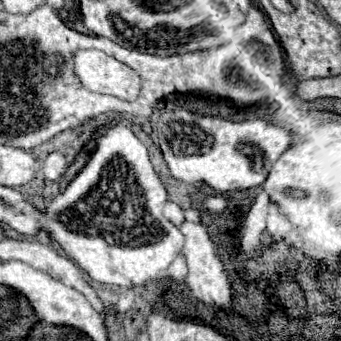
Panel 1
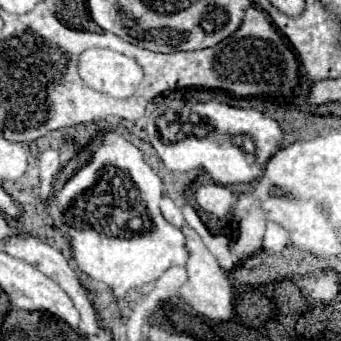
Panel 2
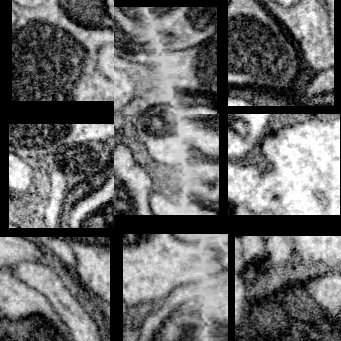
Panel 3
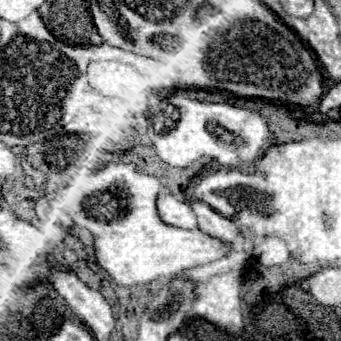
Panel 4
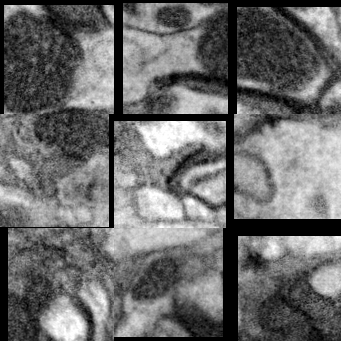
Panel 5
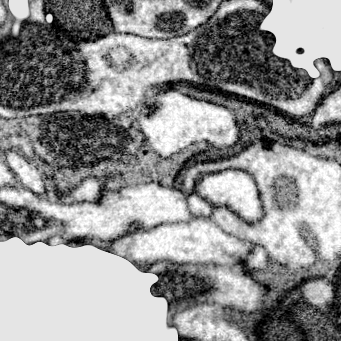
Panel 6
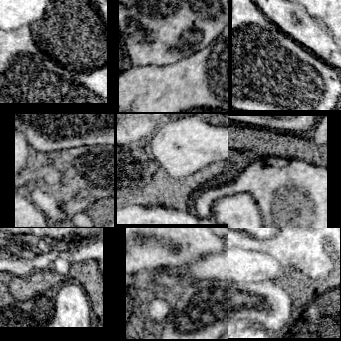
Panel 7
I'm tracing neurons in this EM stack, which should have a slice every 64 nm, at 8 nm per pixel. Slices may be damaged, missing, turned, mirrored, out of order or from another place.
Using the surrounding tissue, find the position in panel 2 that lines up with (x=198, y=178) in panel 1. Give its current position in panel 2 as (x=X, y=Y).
(x=195, y=167)

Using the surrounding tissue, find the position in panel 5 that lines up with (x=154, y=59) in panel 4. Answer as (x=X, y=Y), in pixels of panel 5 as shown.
(x=157, y=33)

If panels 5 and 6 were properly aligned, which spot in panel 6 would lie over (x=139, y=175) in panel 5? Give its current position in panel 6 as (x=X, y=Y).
(x=147, y=174)

